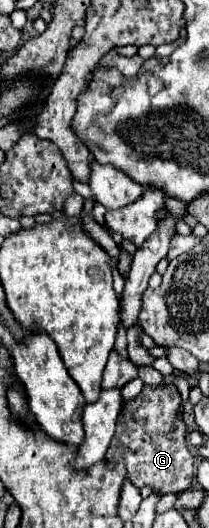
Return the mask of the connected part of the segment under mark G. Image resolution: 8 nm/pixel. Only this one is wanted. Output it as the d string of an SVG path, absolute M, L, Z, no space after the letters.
M165 380L159 386L143 386L141 394L129 402L125 402L119 418L117 418L117 428L115 428L115 436L109 444L107 456L113 456L115 462L123 462L127 464L127 478L137 486L149 486L155 488L161 496L168 493L179 493L185 491L191 486L193 480L193 456L189 454L187 448L187 426L179 416L179 404L181 404L181 396L177 392L177 388Z

